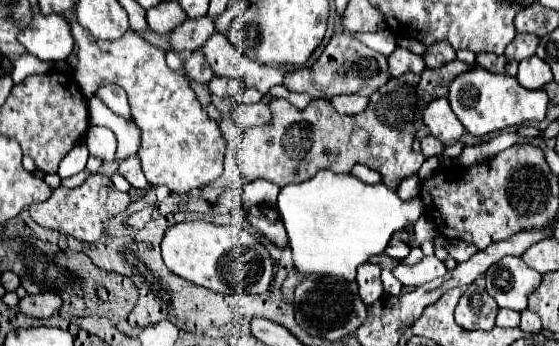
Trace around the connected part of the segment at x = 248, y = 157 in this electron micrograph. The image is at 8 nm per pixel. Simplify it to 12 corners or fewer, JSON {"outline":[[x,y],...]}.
{"outline":[[476,65],[394,77],[366,113],[326,99],[242,133],[246,181],[286,187],[360,163],[386,187],[426,161],[422,113]]}

